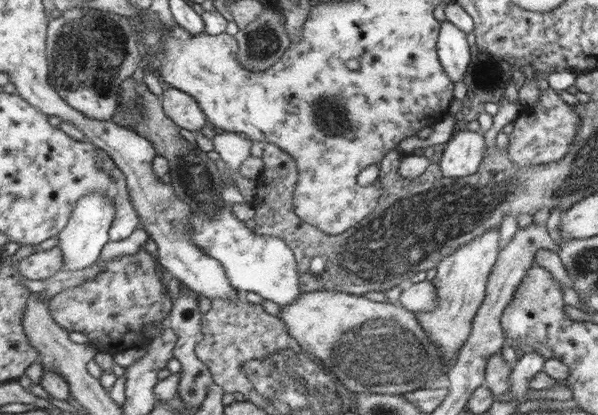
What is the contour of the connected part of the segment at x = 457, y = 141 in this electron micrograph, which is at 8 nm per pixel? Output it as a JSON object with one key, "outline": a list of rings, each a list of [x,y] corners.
{"outline":[[[456,129],[444,145],[439,167],[445,177],[468,177],[479,168],[485,151],[483,136]]]}

